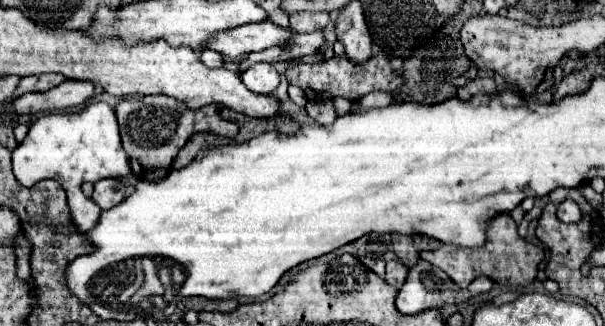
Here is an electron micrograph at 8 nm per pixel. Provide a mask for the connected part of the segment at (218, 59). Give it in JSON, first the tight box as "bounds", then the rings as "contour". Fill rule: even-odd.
{"bounds":[200,49,222,67],"contour":[[[210,49],[202,51],[202,53],[200,53],[200,59],[202,59],[202,63],[208,65],[208,67],[220,67],[220,65],[222,65],[222,55],[218,55],[216,51],[210,51]]]}

